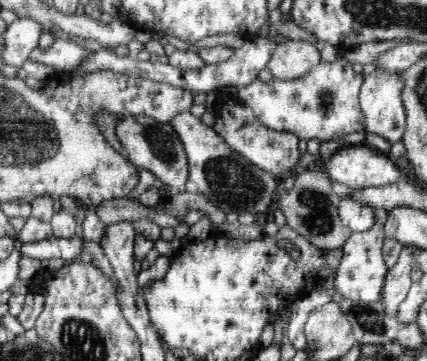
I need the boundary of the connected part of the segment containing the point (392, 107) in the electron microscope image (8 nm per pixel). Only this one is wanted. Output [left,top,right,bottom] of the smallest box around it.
[358,68,405,144]

